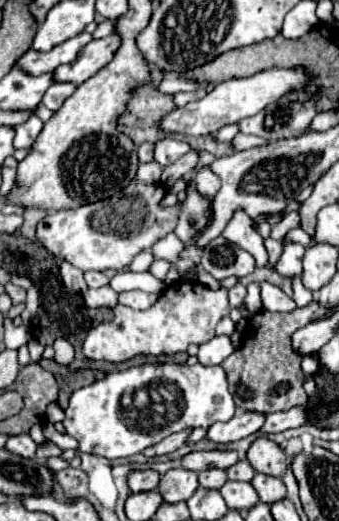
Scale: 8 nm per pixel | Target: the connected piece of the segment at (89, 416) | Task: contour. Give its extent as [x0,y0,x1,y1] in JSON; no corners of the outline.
[64,363,236,459]

